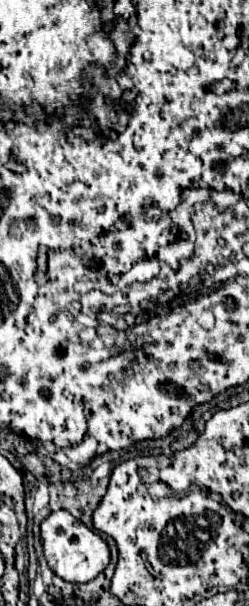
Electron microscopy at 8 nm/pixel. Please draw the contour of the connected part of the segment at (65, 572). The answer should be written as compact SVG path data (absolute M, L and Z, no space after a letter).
M67 510L51 512L41 524L43 554L49 568L67 582L89 582L109 564L109 546L107 542L89 530L83 522L73 522L73 514Z

